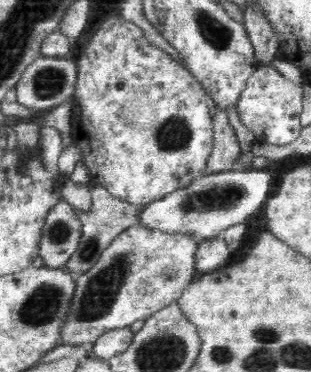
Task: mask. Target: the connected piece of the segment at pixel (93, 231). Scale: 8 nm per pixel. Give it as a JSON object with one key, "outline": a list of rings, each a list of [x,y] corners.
{"outline":[[[98,184],[91,185],[93,203],[87,211],[76,210],[82,223],[82,238],[77,252],[66,262],[68,271],[80,274],[91,270],[99,260],[102,252],[118,237],[124,229],[138,225],[138,216],[144,210],[144,205],[132,204],[121,198],[112,196],[104,187]]]}

